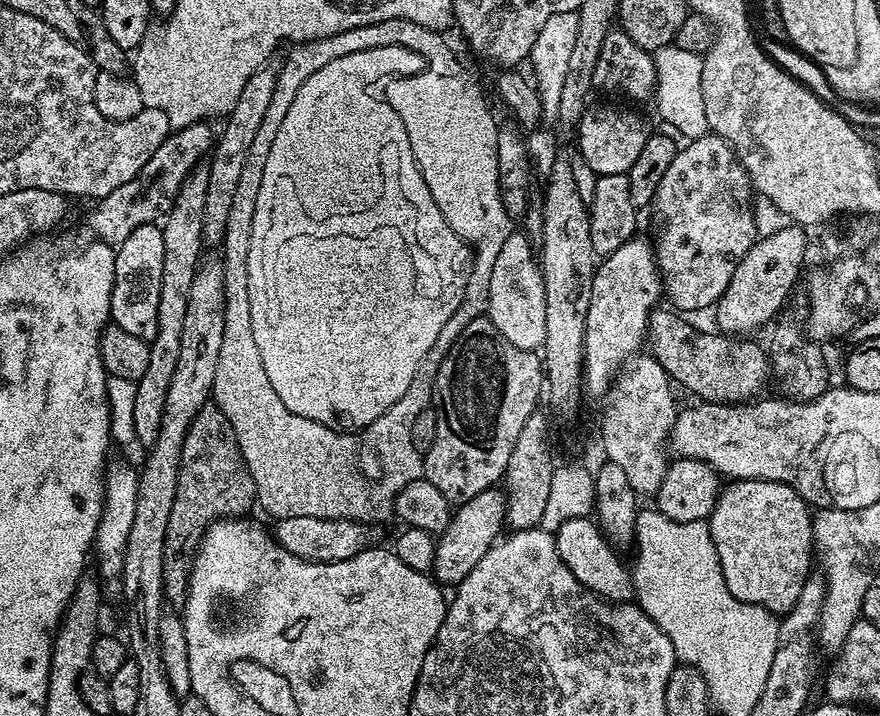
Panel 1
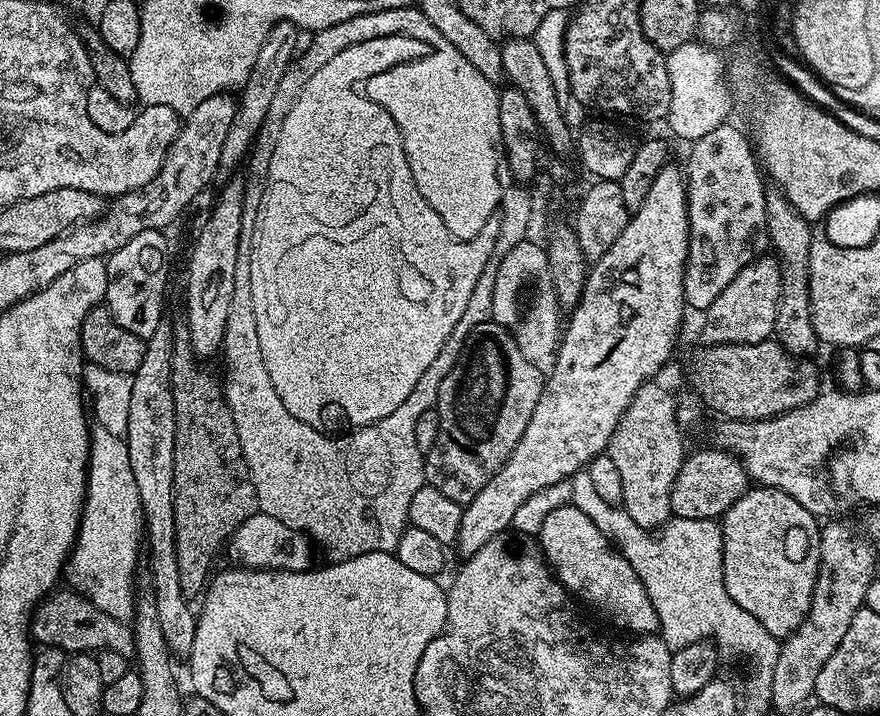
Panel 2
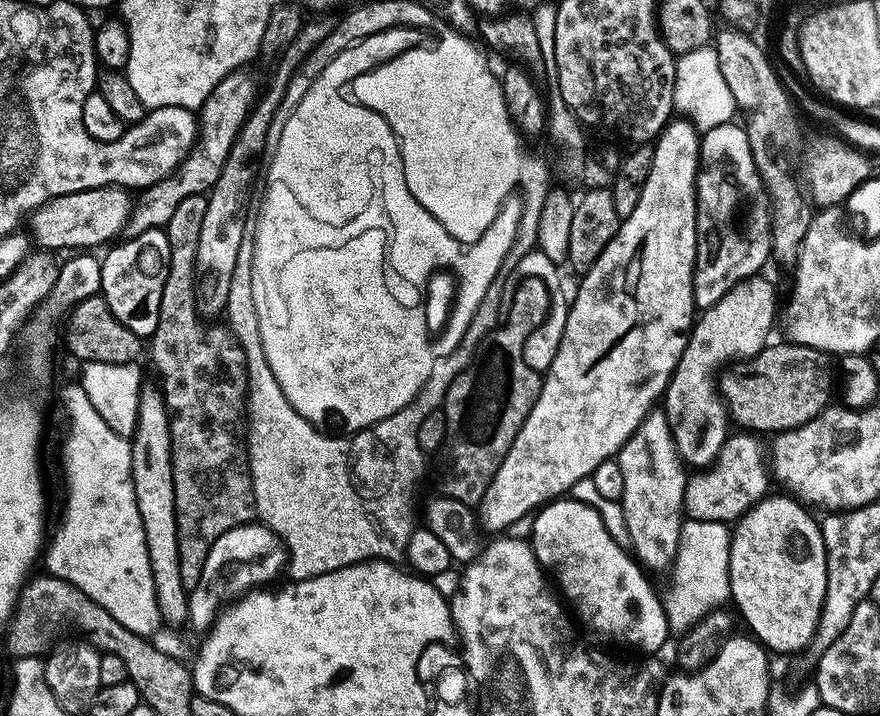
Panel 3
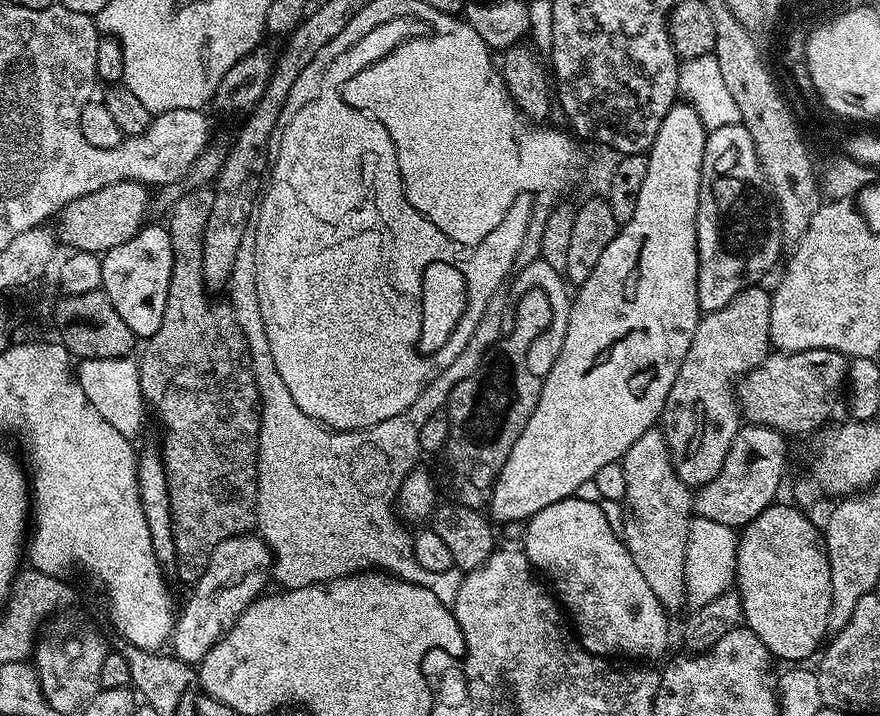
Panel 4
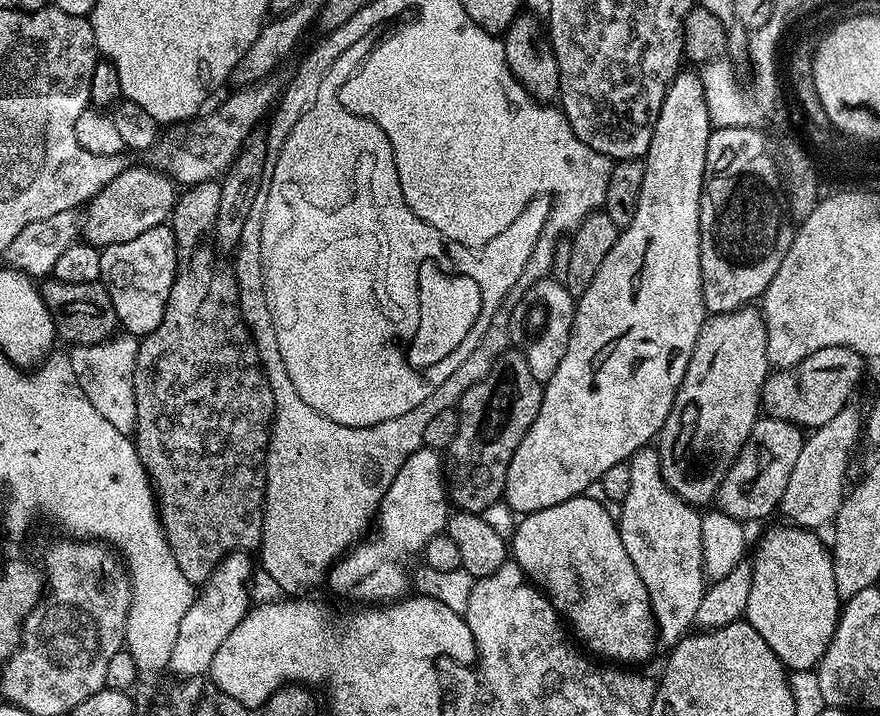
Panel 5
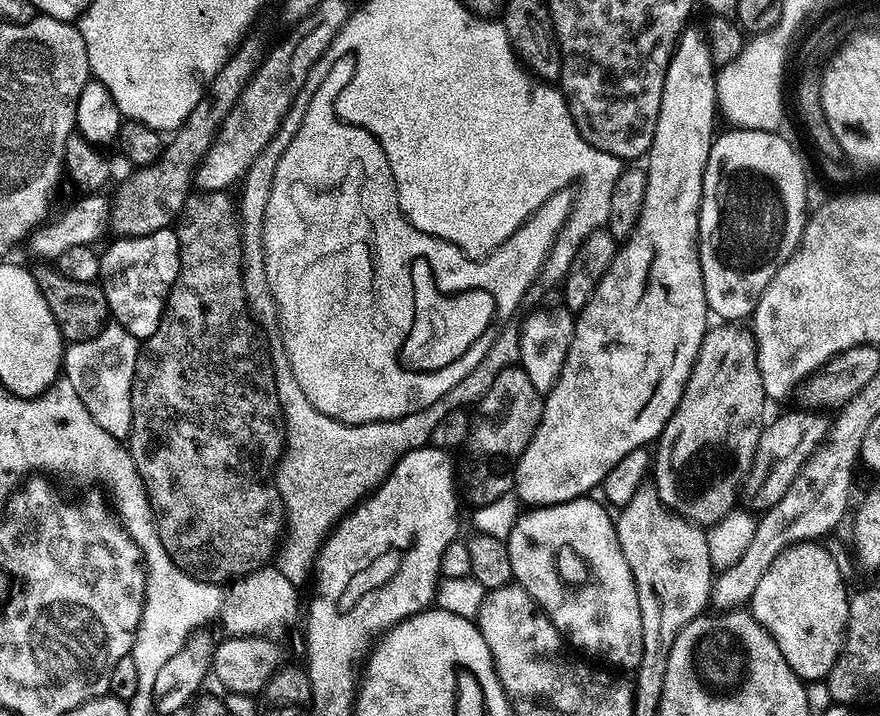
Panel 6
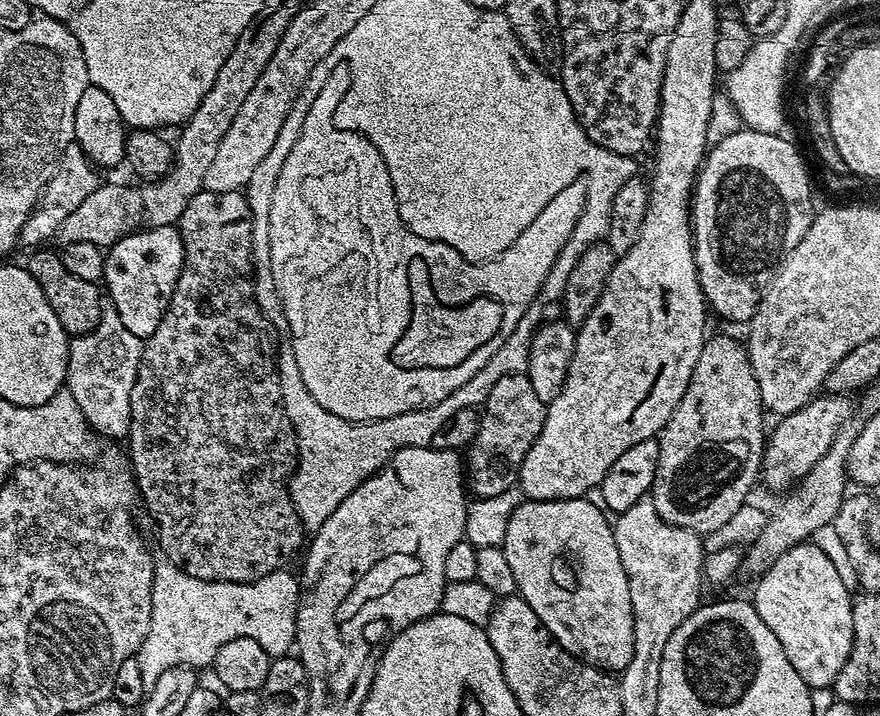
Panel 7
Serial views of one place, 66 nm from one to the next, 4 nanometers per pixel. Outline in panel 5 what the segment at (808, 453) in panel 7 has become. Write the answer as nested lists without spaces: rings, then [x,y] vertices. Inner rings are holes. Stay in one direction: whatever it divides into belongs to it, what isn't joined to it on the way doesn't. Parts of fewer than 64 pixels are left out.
[[[769,415],[757,419],[748,441],[742,446],[722,486],[716,492],[715,503],[719,511],[741,522],[764,520],[771,512],[775,513],[786,490],[786,482],[790,482],[790,470],[794,470],[794,462],[802,451],[805,439],[805,433],[797,424]]]

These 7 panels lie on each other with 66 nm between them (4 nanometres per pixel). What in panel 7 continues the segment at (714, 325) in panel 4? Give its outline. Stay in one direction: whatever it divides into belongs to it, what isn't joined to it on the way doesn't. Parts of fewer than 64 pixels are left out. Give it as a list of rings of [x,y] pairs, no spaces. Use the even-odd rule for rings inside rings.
[[[709,335],[698,354],[686,394],[682,394],[682,402],[678,402],[658,437],[660,453],[650,493],[658,514],[674,526],[701,534],[711,534],[726,526],[730,517],[738,514],[740,507],[751,497],[748,495],[756,480],[758,484],[761,479],[760,463],[764,460],[766,443],[764,416],[766,409],[747,347],[732,336]]]

